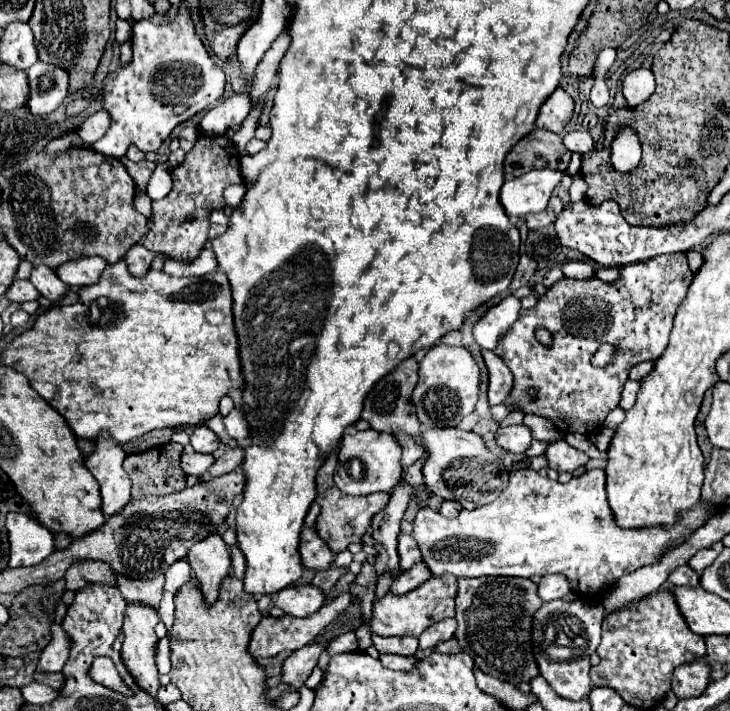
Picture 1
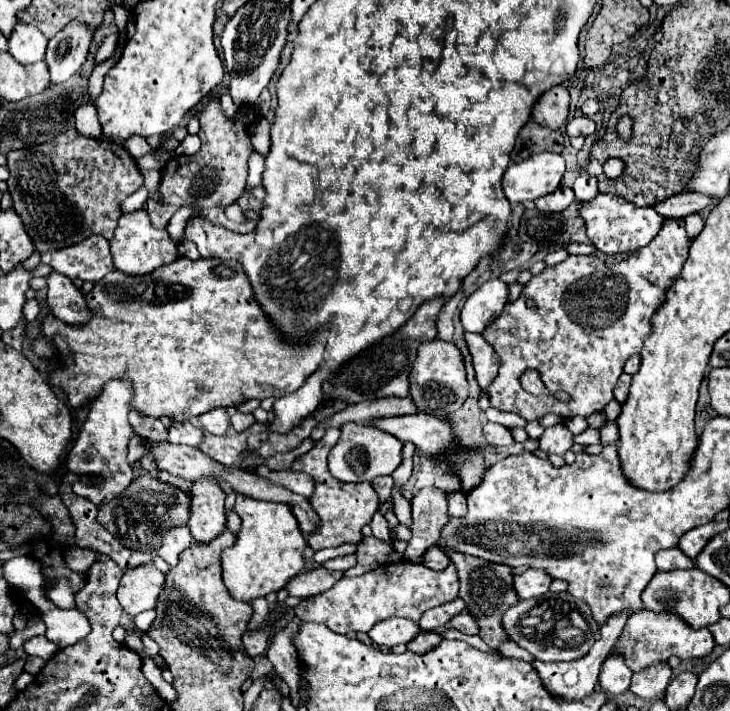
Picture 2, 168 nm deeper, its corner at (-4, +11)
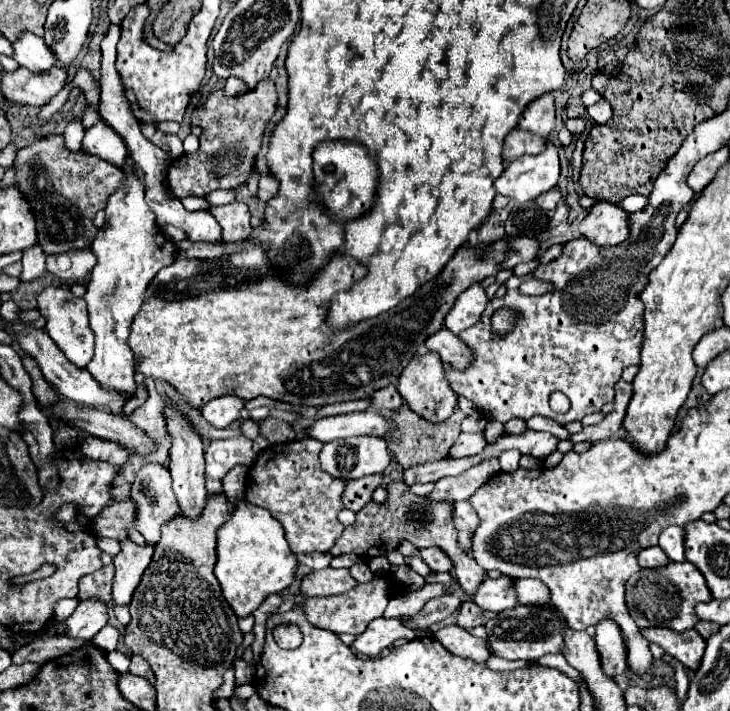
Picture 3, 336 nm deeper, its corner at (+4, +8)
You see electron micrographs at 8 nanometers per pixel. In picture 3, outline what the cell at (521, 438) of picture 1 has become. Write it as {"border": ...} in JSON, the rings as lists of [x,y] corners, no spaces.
{"border":[[[460,434],[458,440],[452,444],[452,448],[448,450],[448,458],[472,456],[472,454],[480,452],[480,448],[484,448],[484,444],[486,444],[484,434]]]}

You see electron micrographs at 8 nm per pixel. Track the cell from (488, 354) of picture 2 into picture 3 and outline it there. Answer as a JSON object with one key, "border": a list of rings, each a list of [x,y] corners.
{"border":[[[442,328],[436,334],[432,334],[424,346],[430,352],[438,352],[440,358],[448,364],[460,364],[460,370],[464,370],[464,364],[468,364],[468,348],[460,344],[458,336],[454,336],[450,330]]]}

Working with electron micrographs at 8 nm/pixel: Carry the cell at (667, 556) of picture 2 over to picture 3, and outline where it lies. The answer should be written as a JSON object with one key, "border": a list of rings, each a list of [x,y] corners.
{"border":[[[652,546],[652,548],[644,548],[638,552],[638,564],[640,568],[656,568],[656,566],[664,566],[668,564],[668,556],[664,556],[660,546]]]}

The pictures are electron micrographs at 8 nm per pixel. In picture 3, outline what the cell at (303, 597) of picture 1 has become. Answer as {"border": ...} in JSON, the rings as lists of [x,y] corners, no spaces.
{"border":[[[324,568],[324,570],[314,570],[308,576],[304,576],[300,592],[306,596],[332,596],[332,594],[344,594],[352,590],[358,582],[350,576],[346,568],[334,570],[334,568]]]}

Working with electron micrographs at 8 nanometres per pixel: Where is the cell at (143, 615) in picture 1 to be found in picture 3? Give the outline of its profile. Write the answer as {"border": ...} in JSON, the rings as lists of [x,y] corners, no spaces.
{"border":[[[132,540],[120,542],[122,550],[114,558],[114,588],[112,588],[112,600],[114,604],[128,604],[132,600],[132,594],[136,590],[136,584],[140,582],[140,576],[144,574],[144,568],[148,568],[152,560],[152,544],[136,544]]]}

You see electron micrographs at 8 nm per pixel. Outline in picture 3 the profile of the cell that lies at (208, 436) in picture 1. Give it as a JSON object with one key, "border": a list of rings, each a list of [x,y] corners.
{"border":[[[220,396],[216,400],[210,400],[202,408],[202,414],[212,426],[226,428],[240,416],[242,408],[244,408],[244,400],[240,400],[238,396]]]}

